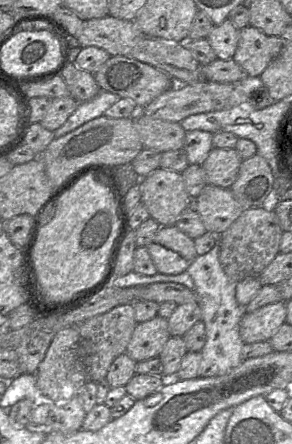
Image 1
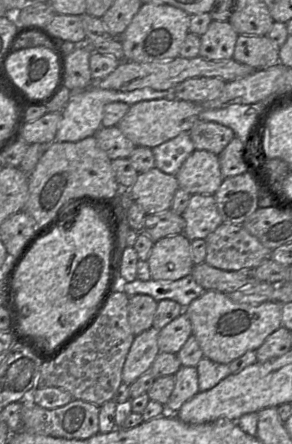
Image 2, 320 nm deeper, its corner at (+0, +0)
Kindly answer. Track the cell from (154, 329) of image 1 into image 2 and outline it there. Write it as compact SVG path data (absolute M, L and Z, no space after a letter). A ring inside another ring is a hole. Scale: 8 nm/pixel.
M151 327L134 337L122 370L123 383L130 385L141 375L149 372L160 353L158 333L158 329Z

